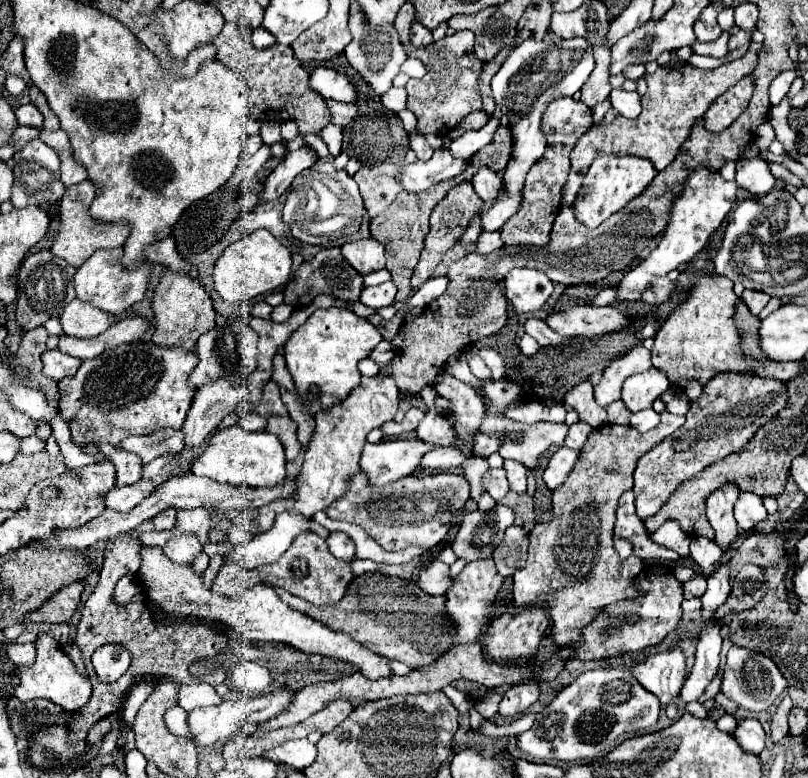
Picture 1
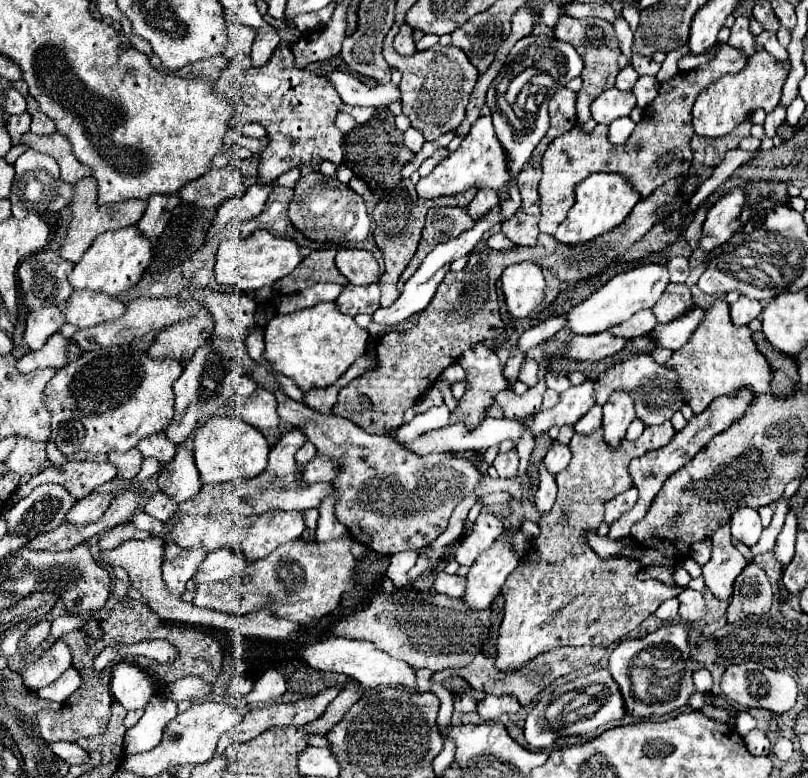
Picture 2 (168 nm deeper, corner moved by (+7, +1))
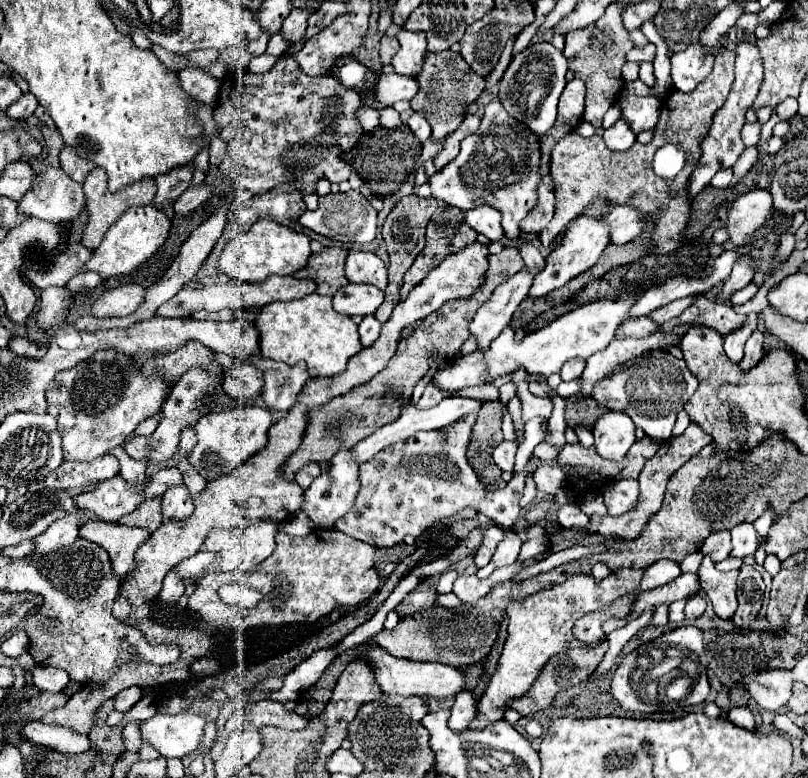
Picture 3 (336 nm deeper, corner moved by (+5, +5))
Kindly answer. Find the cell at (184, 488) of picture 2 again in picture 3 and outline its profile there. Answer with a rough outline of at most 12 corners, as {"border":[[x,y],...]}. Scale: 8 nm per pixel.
{"border":[[183,483],[163,495],[163,519],[185,519],[193,499]]}

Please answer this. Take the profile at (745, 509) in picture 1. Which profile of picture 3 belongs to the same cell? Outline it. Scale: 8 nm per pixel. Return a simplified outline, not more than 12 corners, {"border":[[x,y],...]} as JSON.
{"border":[[753,523],[731,529],[733,557],[757,551],[759,535]]}

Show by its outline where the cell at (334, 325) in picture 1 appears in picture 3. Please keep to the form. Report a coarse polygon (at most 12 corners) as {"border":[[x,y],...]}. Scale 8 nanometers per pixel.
{"border":[[331,297],[265,305],[263,357],[335,377],[363,349]]}

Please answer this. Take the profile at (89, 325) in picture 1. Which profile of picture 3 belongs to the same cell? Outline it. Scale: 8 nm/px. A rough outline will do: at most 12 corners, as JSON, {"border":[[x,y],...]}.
{"border":[[131,283],[95,299],[93,317],[125,317],[137,311],[145,289]]}

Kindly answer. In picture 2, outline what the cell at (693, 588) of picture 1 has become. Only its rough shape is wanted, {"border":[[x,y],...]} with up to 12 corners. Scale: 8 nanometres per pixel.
{"border":[[683,589],[679,617],[693,623],[705,617],[707,605],[699,591]]}

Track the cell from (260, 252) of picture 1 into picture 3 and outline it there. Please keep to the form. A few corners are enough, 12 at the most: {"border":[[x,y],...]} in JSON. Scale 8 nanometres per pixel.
{"border":[[269,217],[233,237],[219,269],[235,281],[293,275],[311,239]]}

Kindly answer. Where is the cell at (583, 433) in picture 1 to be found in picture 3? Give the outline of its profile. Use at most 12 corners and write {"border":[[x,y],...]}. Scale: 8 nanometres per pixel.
{"border":[[543,465],[533,475],[537,489],[555,495],[565,487],[561,467]]}

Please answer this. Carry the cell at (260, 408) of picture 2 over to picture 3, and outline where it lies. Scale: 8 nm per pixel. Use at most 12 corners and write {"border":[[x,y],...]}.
{"border":[[247,361],[225,371],[225,393],[255,403],[263,373]]}

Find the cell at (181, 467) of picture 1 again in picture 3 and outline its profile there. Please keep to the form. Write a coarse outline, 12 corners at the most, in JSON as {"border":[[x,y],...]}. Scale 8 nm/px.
{"border":[[35,539],[5,547],[5,557],[27,557],[35,549]]}

